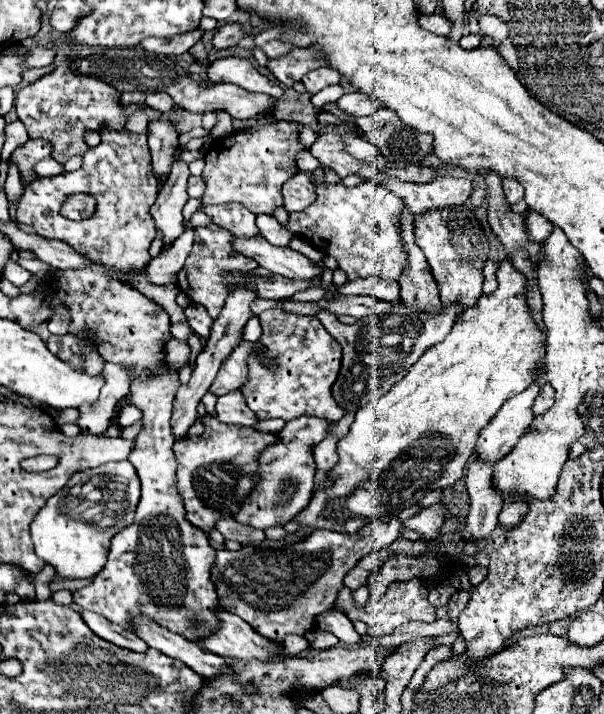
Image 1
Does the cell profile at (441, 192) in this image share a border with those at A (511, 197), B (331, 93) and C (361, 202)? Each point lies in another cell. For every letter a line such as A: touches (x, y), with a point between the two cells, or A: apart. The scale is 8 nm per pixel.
A: apart
B: apart
C: touches (393, 193)

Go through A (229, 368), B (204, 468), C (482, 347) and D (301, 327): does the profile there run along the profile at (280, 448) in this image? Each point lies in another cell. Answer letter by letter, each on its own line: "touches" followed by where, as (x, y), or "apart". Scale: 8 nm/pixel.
A: apart
B: touches (257, 474)
C: touches (307, 504)
D: touches (309, 416)

